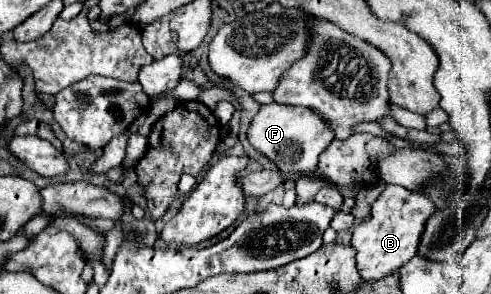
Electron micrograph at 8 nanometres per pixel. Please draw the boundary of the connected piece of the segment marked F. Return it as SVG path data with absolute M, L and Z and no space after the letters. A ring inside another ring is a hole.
M275 102L261 106L247 130L247 140L257 152L267 156L277 166L279 172L295 174L295 190L299 196L299 204L311 202L313 196L323 188L321 180L313 180L313 170L319 154L331 144L333 138L335 136L331 136L327 124L323 124L323 120L315 116L315 112L311 112L309 108L285 106Z

